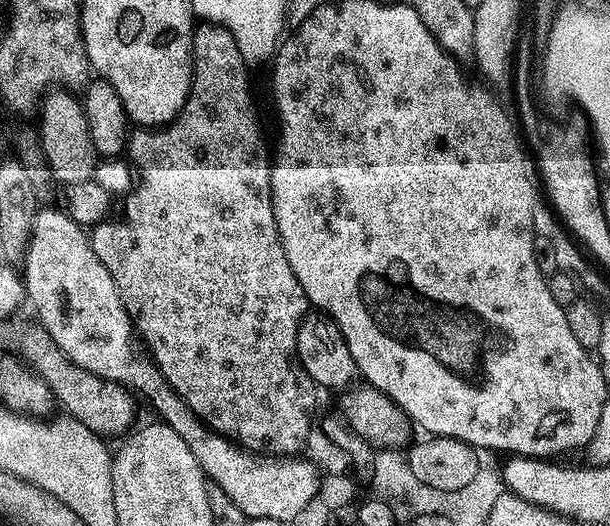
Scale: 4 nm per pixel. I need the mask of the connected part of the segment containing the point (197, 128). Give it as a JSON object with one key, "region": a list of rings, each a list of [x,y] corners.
{"region":[[[204,23],[192,34],[192,86],[190,91],[184,98],[184,105],[177,112],[176,116],[169,120],[168,124],[157,128],[155,131],[136,131],[131,134],[130,140],[127,142],[126,149],[130,154],[132,152],[131,162],[140,165],[140,187],[133,188],[127,194],[128,199],[128,222],[123,225],[120,221],[112,221],[113,219],[105,219],[91,230],[92,246],[94,247],[94,255],[98,255],[98,259],[102,259],[102,263],[106,267],[106,271],[110,271],[110,275],[114,279],[114,283],[120,292],[120,298],[124,304],[124,309],[128,312],[129,318],[134,322],[135,328],[140,328],[140,333],[144,336],[144,341],[148,344],[147,352],[150,354],[151,360],[162,371],[162,375],[168,381],[170,388],[175,391],[185,403],[196,412],[197,417],[215,433],[222,434],[223,437],[229,437],[231,441],[238,445],[244,446],[245,449],[252,450],[253,453],[262,453],[265,455],[296,455],[300,448],[308,441],[308,432],[312,429],[312,417],[308,412],[312,409],[312,389],[314,390],[314,382],[309,377],[308,372],[301,367],[300,364],[294,364],[296,357],[296,326],[300,318],[309,310],[310,302],[305,297],[302,287],[298,283],[298,279],[294,275],[294,271],[290,267],[290,259],[286,259],[286,251],[280,242],[278,235],[278,227],[274,219],[274,211],[272,210],[272,198],[268,187],[268,175],[270,172],[270,153],[264,150],[264,137],[260,134],[260,121],[256,118],[256,105],[252,102],[252,89],[248,86],[249,66],[242,59],[242,55],[238,51],[238,43],[234,43],[234,35],[230,35],[228,29],[223,29],[220,25]]]}

